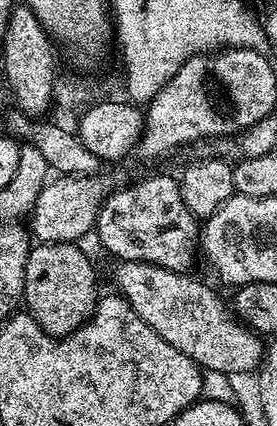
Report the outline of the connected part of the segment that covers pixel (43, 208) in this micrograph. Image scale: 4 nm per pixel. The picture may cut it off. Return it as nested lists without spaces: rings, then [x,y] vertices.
[[[106,172],[88,173],[87,176],[67,174],[47,181],[39,192],[28,224],[35,239],[41,243],[75,243],[93,231],[100,207],[115,189],[114,178]]]

